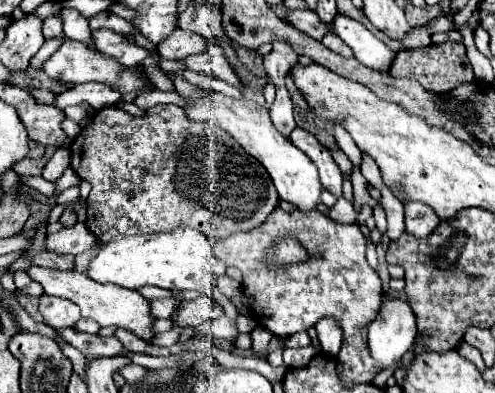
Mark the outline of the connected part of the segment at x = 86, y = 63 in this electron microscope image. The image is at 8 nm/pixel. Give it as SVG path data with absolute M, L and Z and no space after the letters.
M64 39L64 43L58 47L58 51L44 63L42 67L46 71L48 77L56 79L56 81L64 81L64 83L88 83L88 81L102 81L112 85L114 89L118 89L120 93L130 93L130 91L140 91L148 85L148 81L144 79L144 75L136 73L134 69L126 69L120 67L120 63L116 63L114 59L88 49L84 43L80 41L72 41L72 39Z

